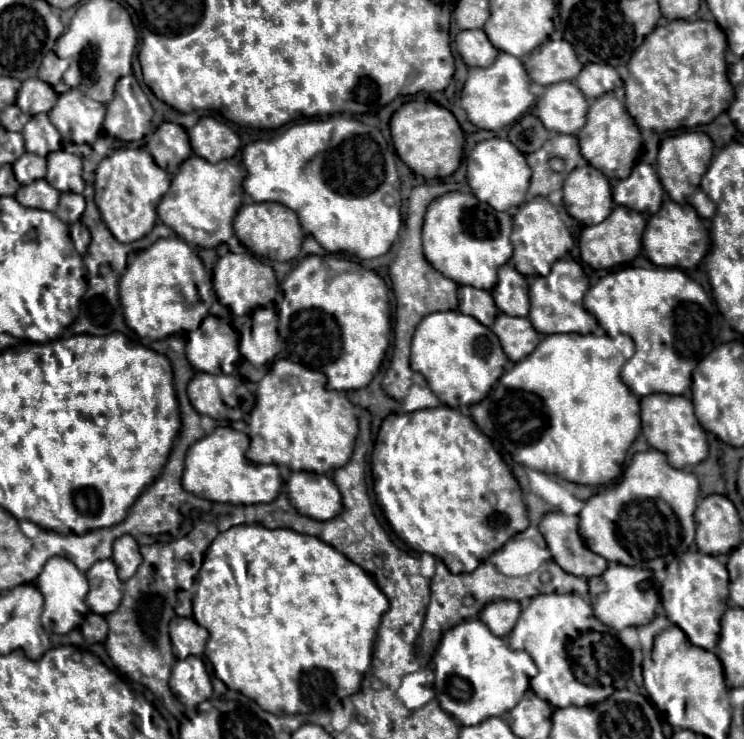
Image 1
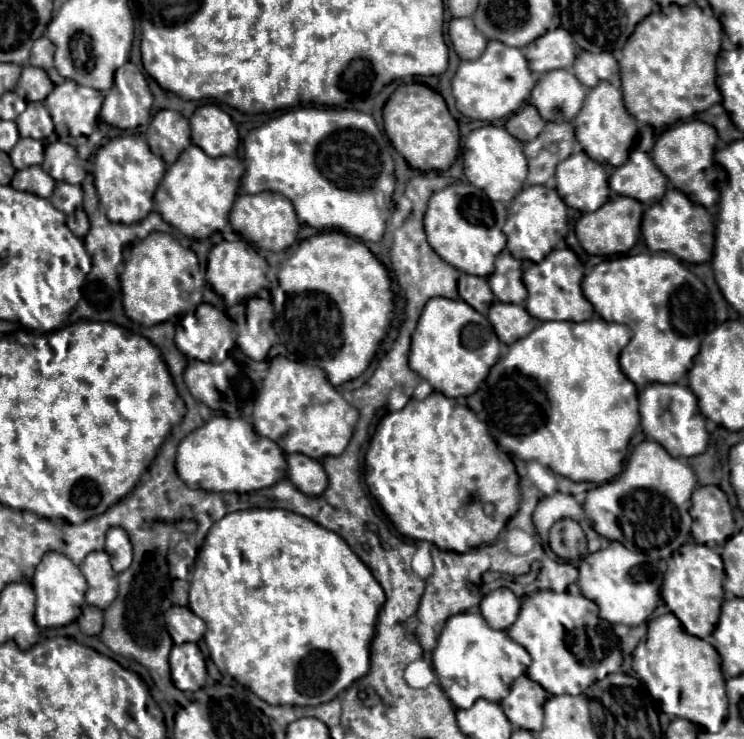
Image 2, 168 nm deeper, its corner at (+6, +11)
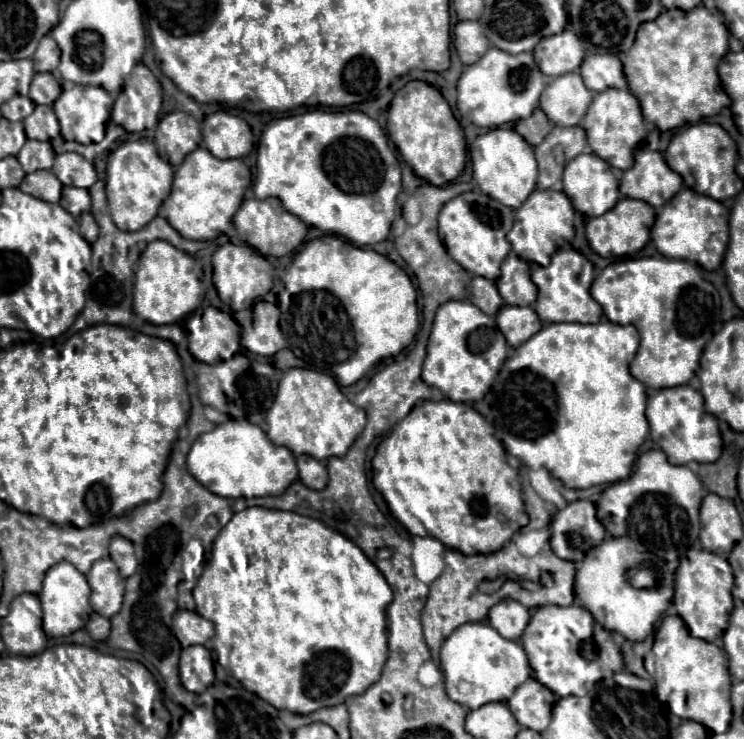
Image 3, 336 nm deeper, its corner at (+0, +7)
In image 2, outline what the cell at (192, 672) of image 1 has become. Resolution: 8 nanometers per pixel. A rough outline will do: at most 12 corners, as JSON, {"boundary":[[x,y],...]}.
{"boundary":[[196,643],[174,645],[172,681],[180,691],[204,687],[207,669]]}

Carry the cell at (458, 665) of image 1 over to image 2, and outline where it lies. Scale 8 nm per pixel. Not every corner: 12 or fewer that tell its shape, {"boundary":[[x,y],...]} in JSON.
{"boundary":[[480,613],[446,621],[432,661],[458,709],[502,701],[532,659]]}

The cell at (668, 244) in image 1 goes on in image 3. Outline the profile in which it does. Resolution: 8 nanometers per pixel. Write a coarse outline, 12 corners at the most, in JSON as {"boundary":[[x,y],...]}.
{"boundary":[[684,187],[650,235],[664,257],[720,267],[728,209]]}

